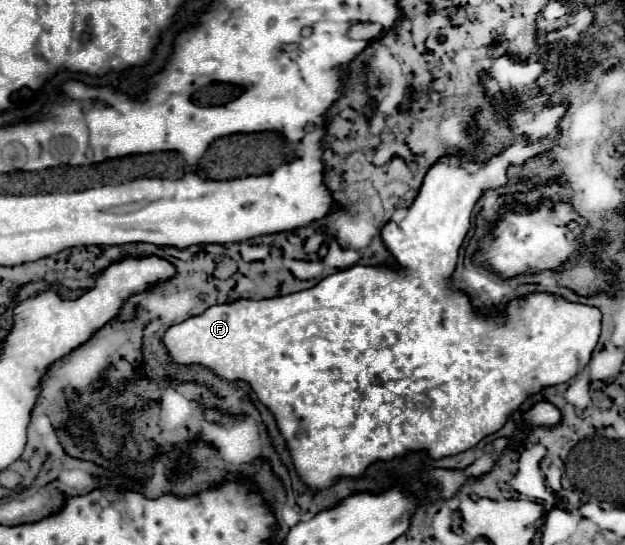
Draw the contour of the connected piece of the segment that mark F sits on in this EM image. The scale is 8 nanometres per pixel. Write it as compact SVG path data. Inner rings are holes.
M501 56L493 62L493 66L487 72L487 80L485 80L487 94L493 96L495 102L501 102L501 100L507 100L507 98L499 98L499 94L507 88L513 88L521 94L523 102L529 106L527 112L517 110L511 116L511 130L515 132L515 142L509 144L503 154L493 156L487 164L475 164L475 162L471 162L469 156L459 156L459 154L445 156L445 158L437 160L437 164L427 172L415 202L407 208L405 218L401 222L391 220L381 230L381 238L383 238L385 246L395 256L395 260L401 264L399 272L393 272L387 266L359 266L357 264L357 266L351 266L349 270L341 270L337 274L331 274L331 276L323 278L311 290L295 292L295 294L289 294L289 296L277 296L277 298L269 298L269 300L237 300L233 304L217 304L217 306L211 306L209 310L205 310L201 316L195 316L195 318L189 318L189 320L181 322L181 324L175 324L165 332L165 346L167 346L169 354L173 356L173 360L177 364L203 364L203 366L211 368L213 372L217 372L221 378L247 380L251 384L251 388L257 392L259 400L275 414L277 426L279 426L281 434L285 436L285 440L291 446L291 456L293 456L295 468L297 468L297 472L301 474L303 482L309 488L323 490L323 488L329 488L341 476L361 476L365 472L365 468L369 464L373 464L375 460L391 460L393 456L403 456L409 450L427 450L429 456L437 460L437 458L453 456L453 454L459 454L467 448L473 448L481 438L485 438L487 434L497 432L505 424L509 414L513 410L517 410L529 394L535 394L545 386L563 384L563 382L575 378L577 372L589 362L591 352L593 352L593 348L597 344L597 338L599 338L599 332L601 332L601 312L597 308L583 306L583 304L573 304L573 302L567 302L559 296L533 294L531 300L527 302L525 314L515 314L513 310L507 310L507 316L503 320L497 312L491 312L491 314L475 312L475 306L473 306L473 302L469 300L467 294L453 292L449 288L449 278L455 270L457 252L463 244L465 234L471 228L471 210L473 210L475 202L479 200L479 196L487 188L497 188L497 186L503 186L507 182L507 166L509 164L523 164L529 156L533 156L537 152L543 152L543 150L549 150L555 144L555 136L559 134L557 122L559 122L561 114L565 114L565 106L557 106L557 108L543 106L545 96L539 94L537 88L535 88L535 80L543 72L543 68L545 66L539 64L539 60L535 56L529 58L527 62L517 62L517 60L511 60L507 56ZM525 134L529 136L529 144L523 138Z

